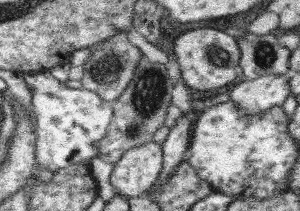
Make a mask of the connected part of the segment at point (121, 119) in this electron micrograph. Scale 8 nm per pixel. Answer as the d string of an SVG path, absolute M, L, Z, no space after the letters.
M141 56L136 63L132 79L111 102L112 118L104 138L97 142L97 157L114 165L125 150L152 141L153 132L164 122L172 88L173 80L168 78L166 67Z

